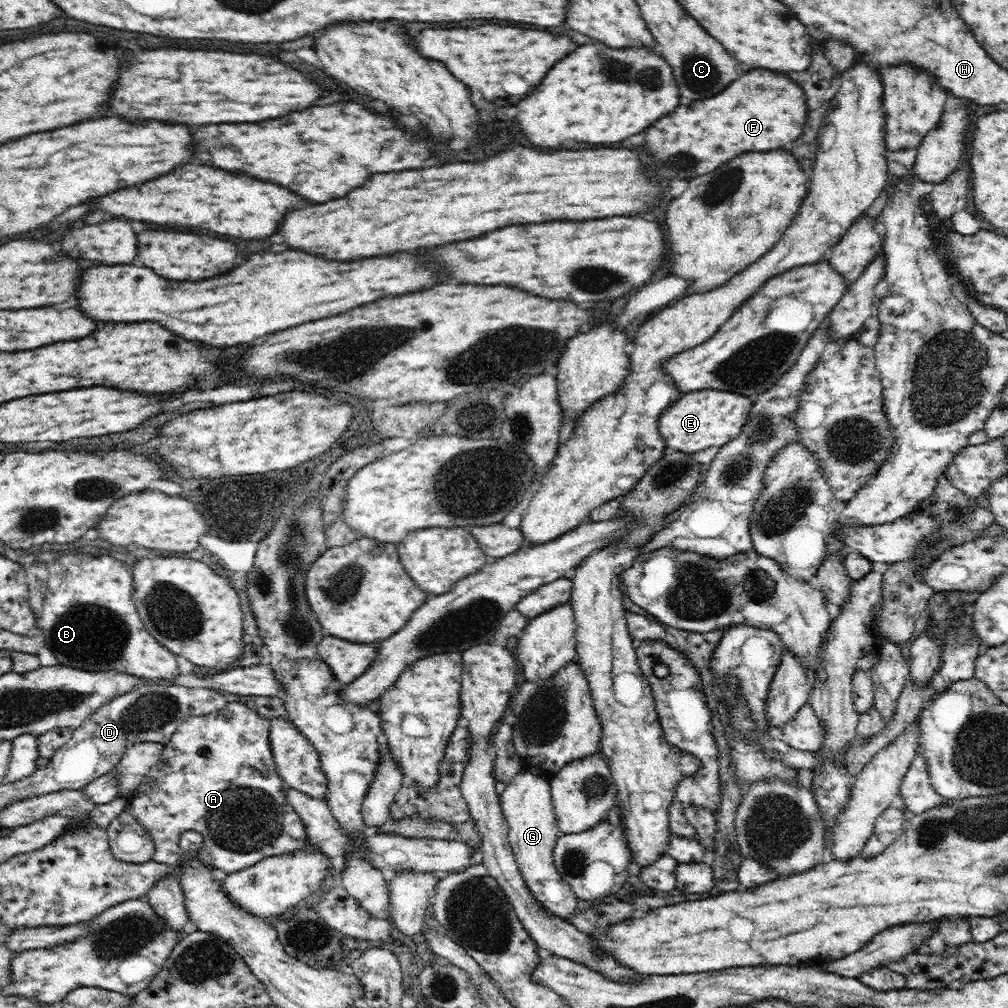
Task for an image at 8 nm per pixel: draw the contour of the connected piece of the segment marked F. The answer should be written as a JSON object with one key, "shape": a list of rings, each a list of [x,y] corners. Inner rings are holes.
{"shape":[[[754,68],[734,80],[718,96],[698,100],[690,108],[678,106],[672,114],[652,124],[652,128],[646,130],[646,148],[652,166],[646,170],[648,176],[656,176],[656,182],[674,176],[690,180],[716,170],[742,152],[766,152],[796,140],[807,121],[806,96],[802,88],[784,74]],[[660,166],[676,168],[676,172],[660,176]]]}

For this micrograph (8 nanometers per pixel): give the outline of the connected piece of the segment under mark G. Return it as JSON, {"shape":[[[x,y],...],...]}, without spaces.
{"shape":[[[524,768],[514,776],[512,782],[499,796],[499,800],[508,823],[507,835],[516,864],[532,897],[542,903],[544,909],[548,909],[560,919],[569,921],[575,913],[578,896],[555,867],[553,850],[561,830],[554,812],[550,783],[551,781],[545,776]]]}

